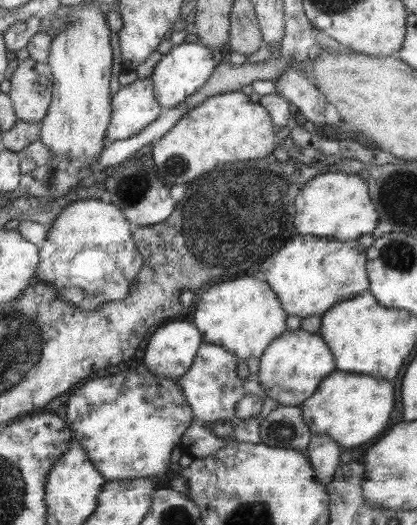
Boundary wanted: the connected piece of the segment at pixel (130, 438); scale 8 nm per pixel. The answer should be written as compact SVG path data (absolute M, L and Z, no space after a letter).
M144 366L120 372L120 384L116 384L116 376L86 381L69 396L65 408L71 434L85 448L89 459L105 476L106 482L154 477L154 474L158 474L169 463L168 456L172 448L180 442L183 432L192 424L191 406L182 396L176 381L156 376Z

